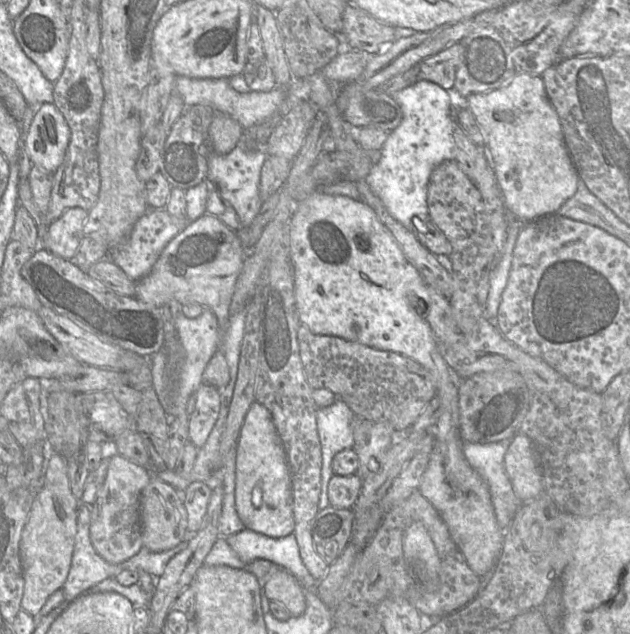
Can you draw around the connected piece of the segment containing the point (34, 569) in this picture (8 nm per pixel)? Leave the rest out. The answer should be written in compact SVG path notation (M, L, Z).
M47 441L44 449L45 470L40 488L23 528L19 552L24 574L24 592L21 608L32 617L38 617L49 597L61 590L67 579L75 536L80 501L71 490L63 458Z

